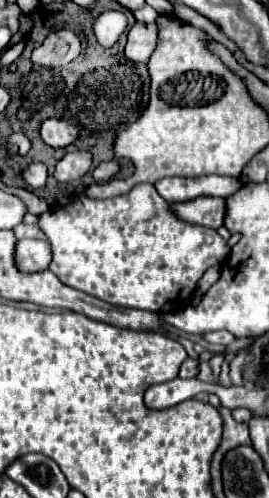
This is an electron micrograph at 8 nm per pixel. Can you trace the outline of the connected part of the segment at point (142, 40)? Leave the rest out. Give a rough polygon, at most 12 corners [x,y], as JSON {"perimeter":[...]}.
{"perimeter":[[133,25],[125,57],[147,61],[157,45],[155,25]]}

